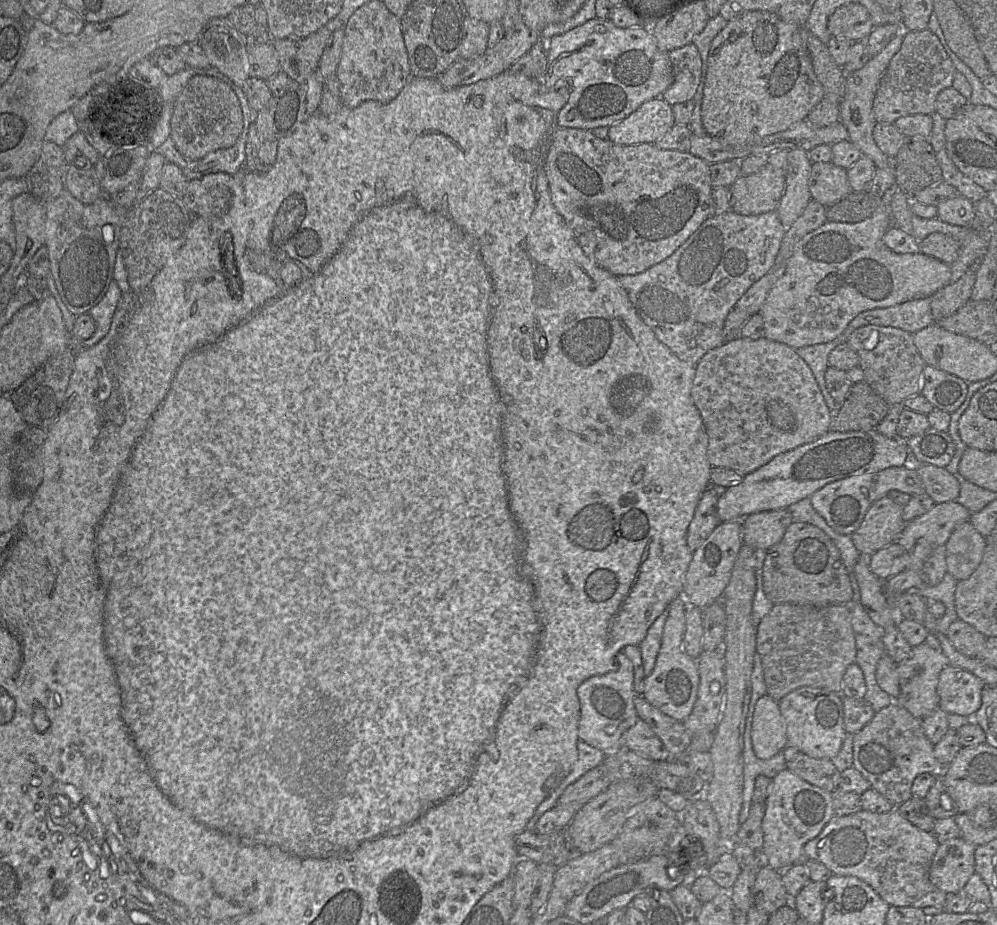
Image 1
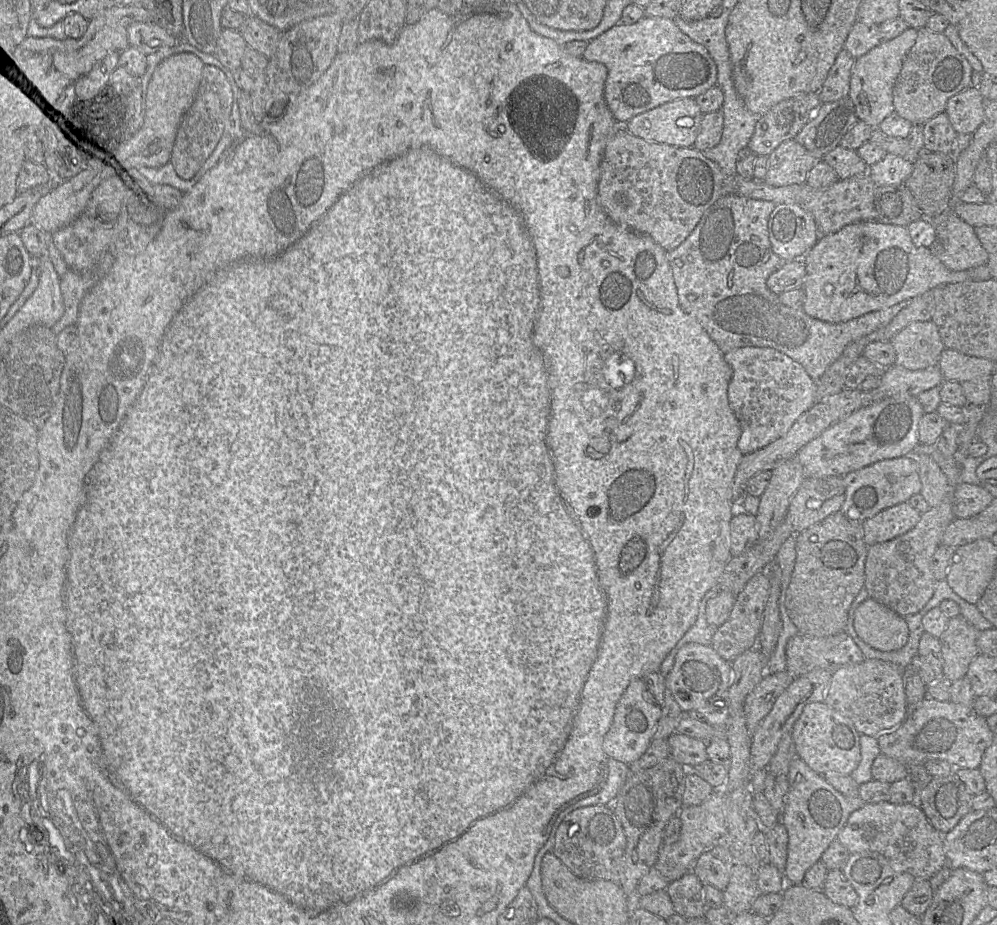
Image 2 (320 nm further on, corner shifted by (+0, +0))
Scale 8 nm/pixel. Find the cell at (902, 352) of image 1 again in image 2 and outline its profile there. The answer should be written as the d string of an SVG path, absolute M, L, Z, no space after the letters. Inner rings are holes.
M932 321L909 324L890 343L895 349L895 365L912 371L936 367L946 349Z

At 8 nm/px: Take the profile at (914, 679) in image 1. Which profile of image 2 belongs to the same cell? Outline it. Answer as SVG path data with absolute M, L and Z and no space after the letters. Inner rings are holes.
M958 614L949 618L938 638L943 659L942 676L954 682L965 676L972 660L980 654L976 644L979 630Z

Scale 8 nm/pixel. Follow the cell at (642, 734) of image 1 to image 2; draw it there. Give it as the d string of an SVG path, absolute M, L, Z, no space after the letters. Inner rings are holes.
M678 733L671 735L667 741L671 757L690 770L708 760L708 743Z

